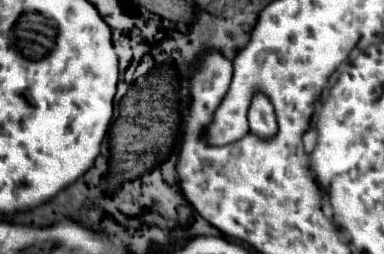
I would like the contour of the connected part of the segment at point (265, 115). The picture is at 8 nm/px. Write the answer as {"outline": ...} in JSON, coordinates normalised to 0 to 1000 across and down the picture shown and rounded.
{"outline":[[[682,362],[661,370],[646,433],[646,480],[651,480],[651,520],[677,543],[703,543],[724,520],[714,417],[693,370]]]}

